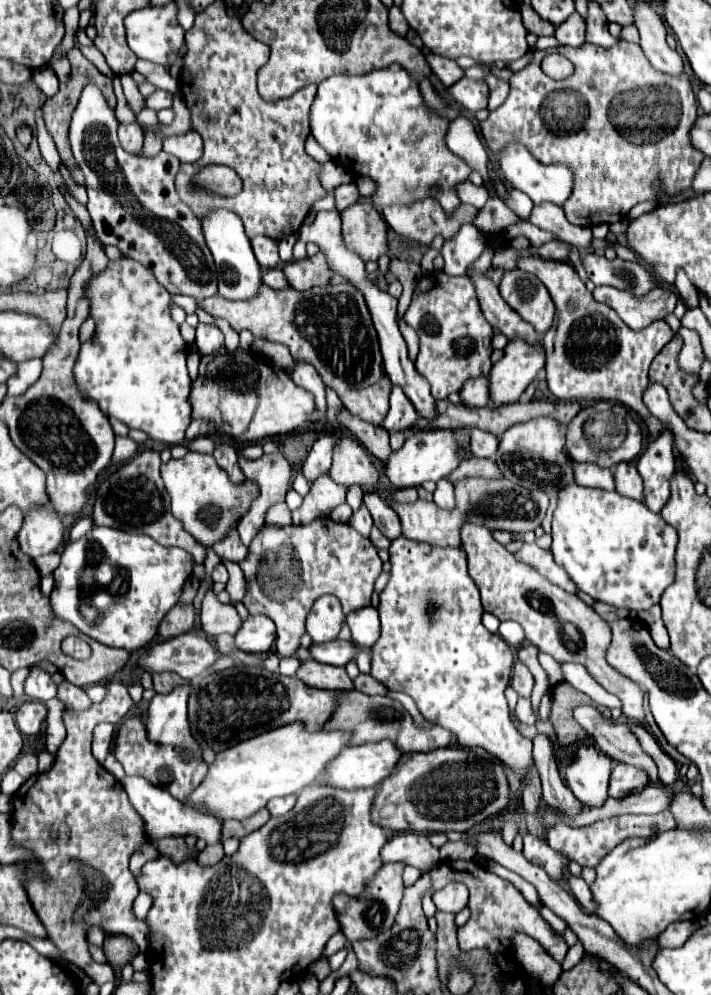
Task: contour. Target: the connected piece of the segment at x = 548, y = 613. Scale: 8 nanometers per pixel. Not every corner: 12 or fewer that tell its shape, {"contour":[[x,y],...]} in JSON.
{"contour":[[464,524],[486,612],[554,660],[582,664],[644,722],[644,692],[604,662],[608,624]]}

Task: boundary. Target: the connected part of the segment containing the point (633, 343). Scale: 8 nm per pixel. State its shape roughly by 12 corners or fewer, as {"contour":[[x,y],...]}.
{"contour":[[518,258],[556,304],[546,380],[564,402],[618,400],[646,420],[664,320],[630,330],[574,266]]}

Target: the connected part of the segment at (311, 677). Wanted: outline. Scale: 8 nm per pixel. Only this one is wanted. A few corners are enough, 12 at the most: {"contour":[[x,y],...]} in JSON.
{"contour":[[304,660],[296,678],[306,686],[352,690],[342,666]]}

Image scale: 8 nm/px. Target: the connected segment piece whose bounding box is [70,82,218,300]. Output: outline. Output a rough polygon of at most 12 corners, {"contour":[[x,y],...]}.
{"contour":[[94,82],[70,124],[104,246],[170,294],[218,292],[180,160],[120,148]]}

